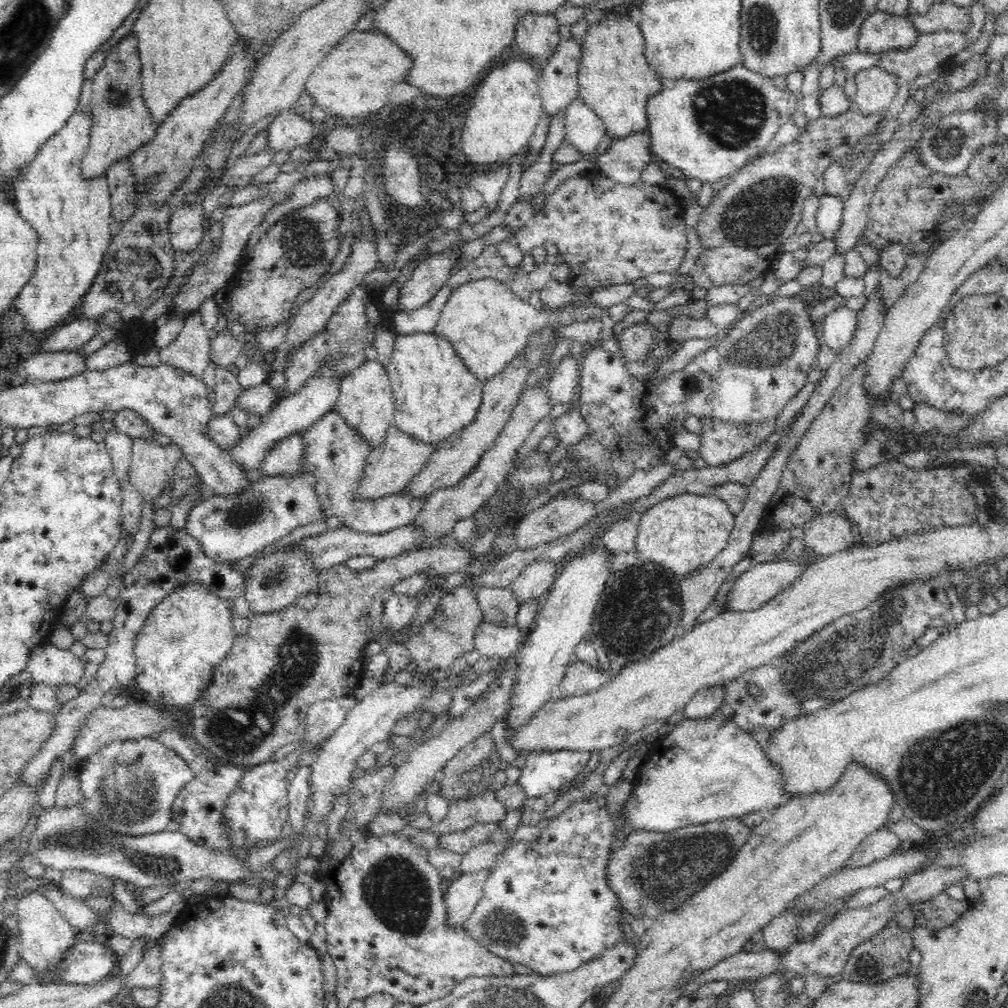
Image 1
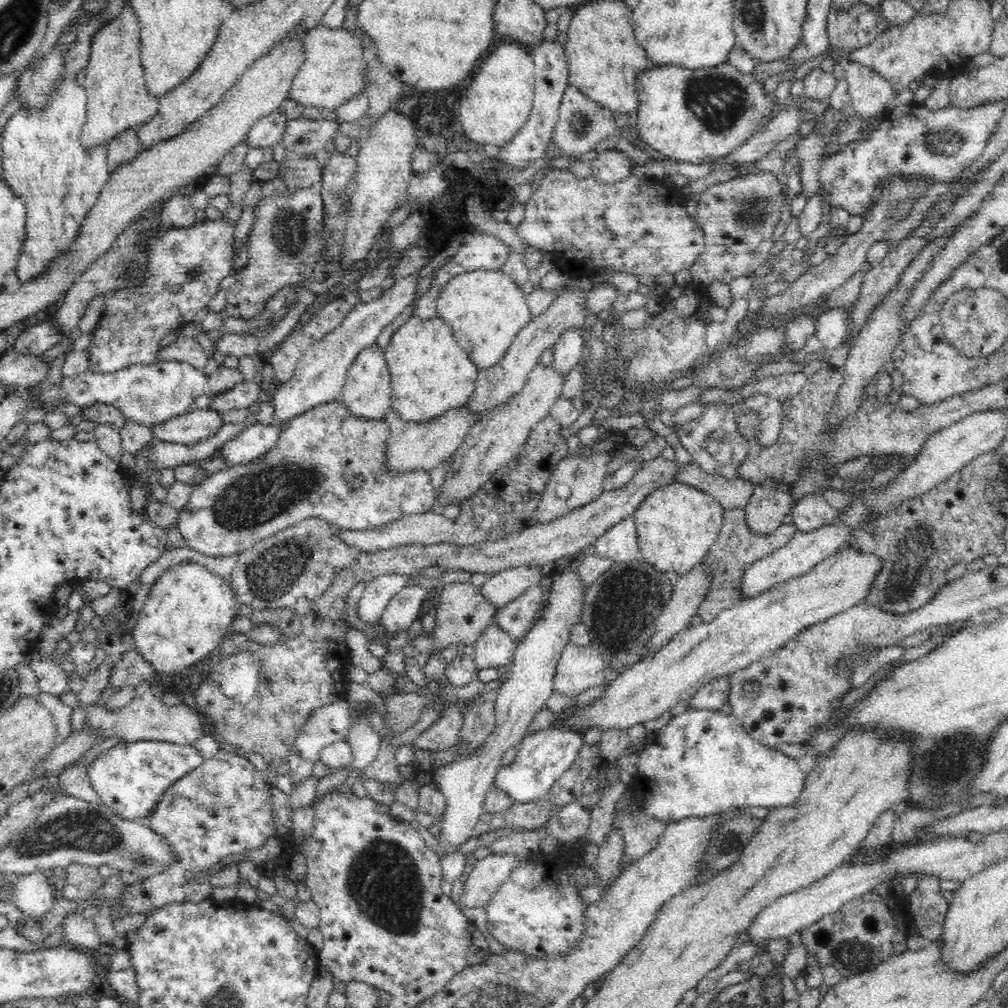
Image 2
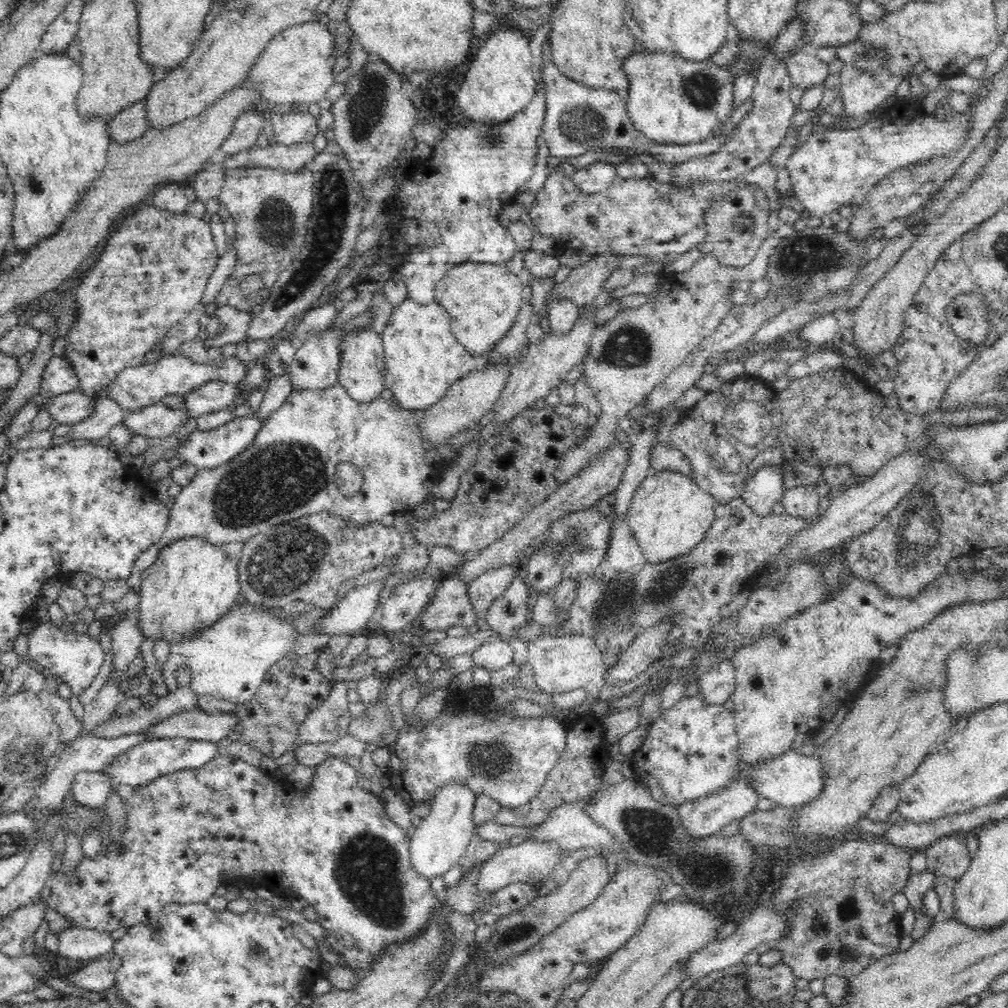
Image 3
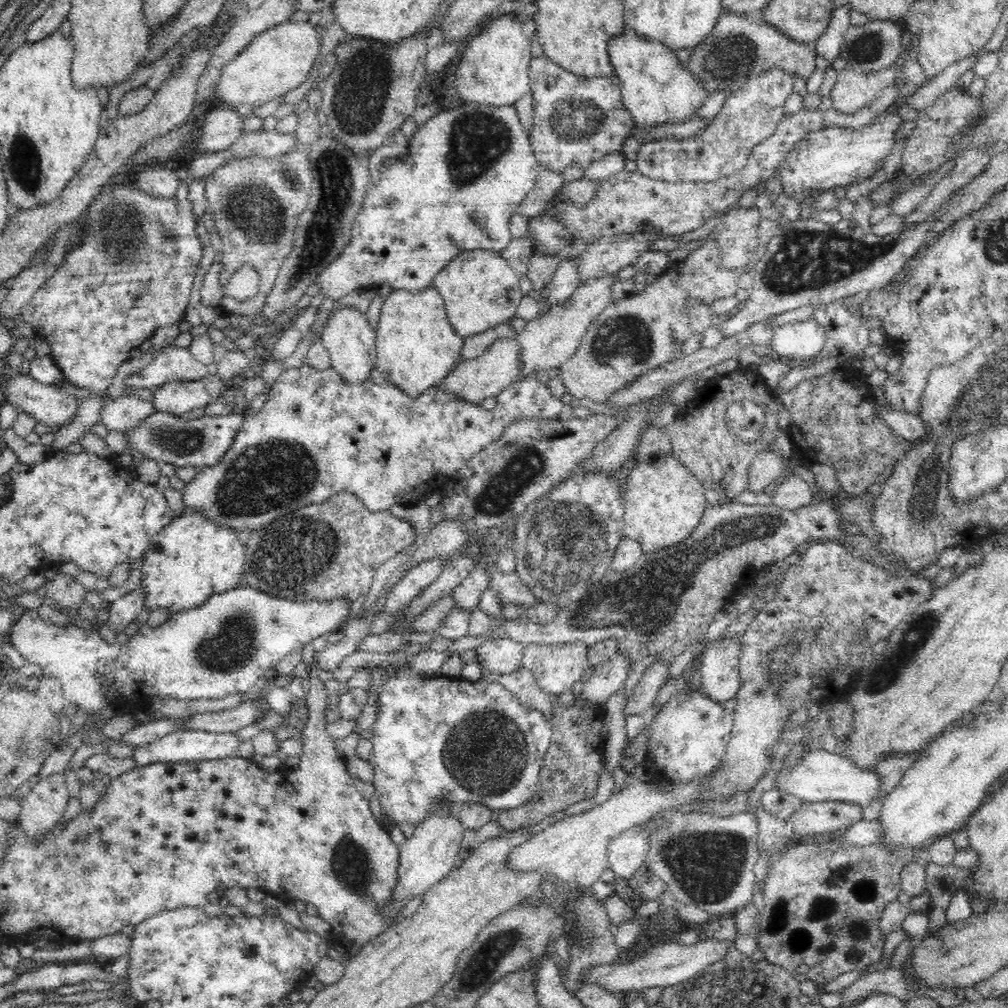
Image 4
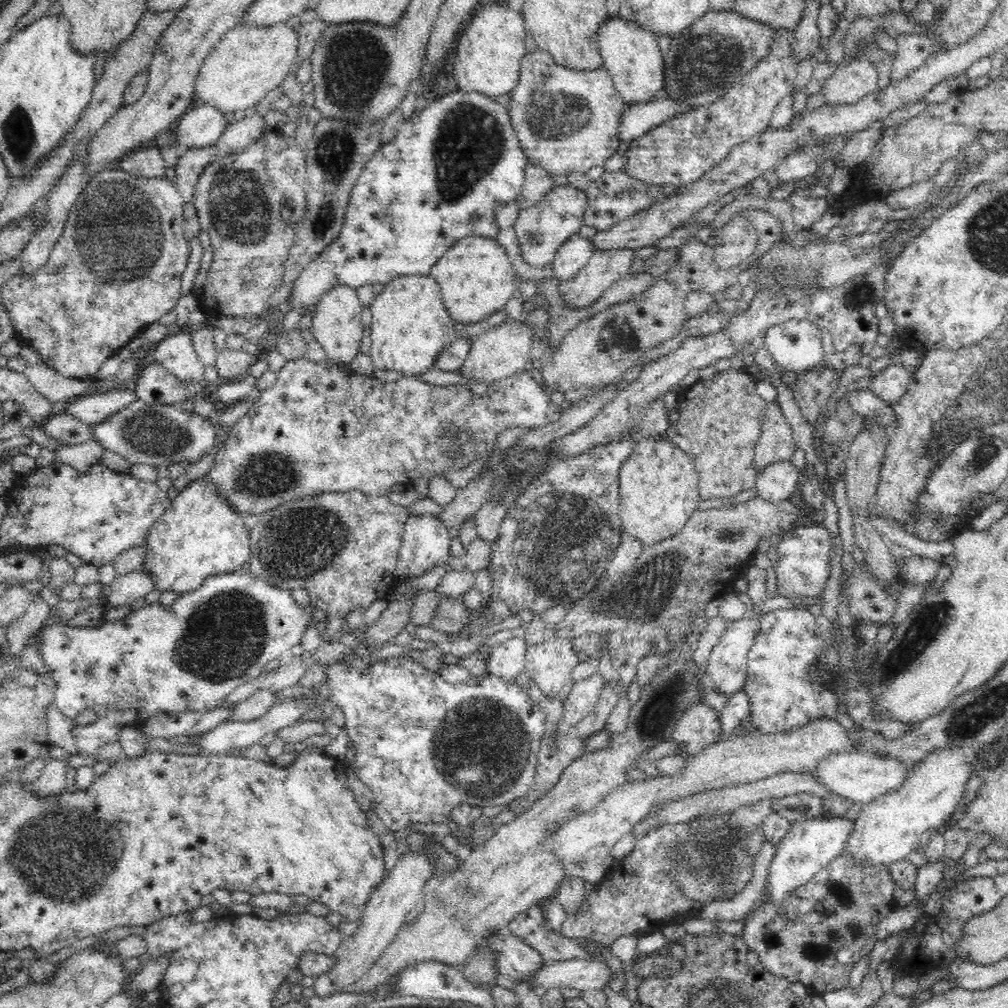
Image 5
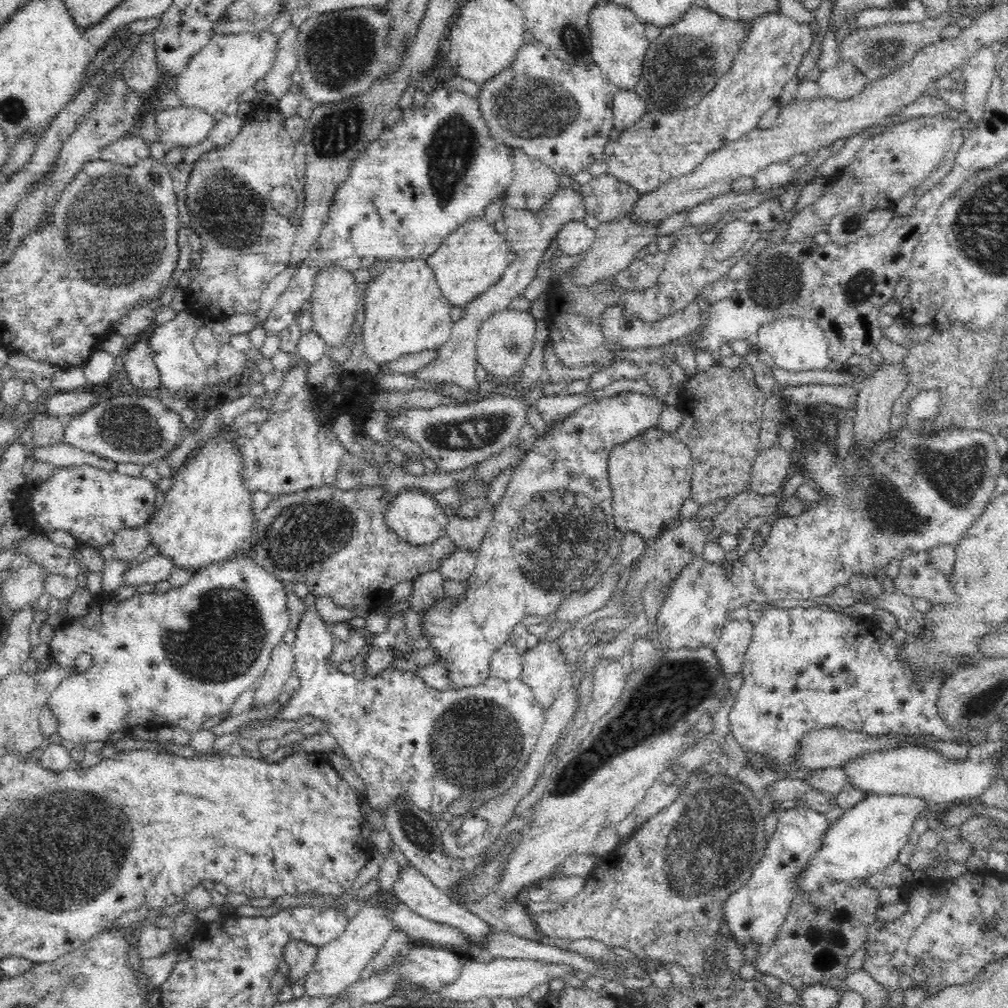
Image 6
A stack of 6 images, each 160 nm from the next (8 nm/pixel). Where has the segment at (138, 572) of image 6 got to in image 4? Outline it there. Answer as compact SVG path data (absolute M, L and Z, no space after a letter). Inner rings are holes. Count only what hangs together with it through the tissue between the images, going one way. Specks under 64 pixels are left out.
M143 589L124 594L122 598L114 600L109 606L107 625L114 633L124 632L124 628L138 616L144 606L145 591Z

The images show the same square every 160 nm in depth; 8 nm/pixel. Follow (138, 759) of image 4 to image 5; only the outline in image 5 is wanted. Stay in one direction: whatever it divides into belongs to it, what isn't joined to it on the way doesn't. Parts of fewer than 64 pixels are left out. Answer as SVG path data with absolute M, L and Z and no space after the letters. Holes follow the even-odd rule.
M394 656L384 661L375 663L372 668L368 670L357 670L344 662L336 662L336 664L328 664L326 666L325 679L319 684L309 687L306 694L285 699L282 702L276 702L264 716L258 717L256 720L251 721L226 721L225 723L218 724L216 728L212 728L208 732L199 733L200 736L193 743L200 745L200 750L204 754L214 755L228 755L235 749L246 748L251 744L259 744L263 736L276 732L280 728L290 726L296 723L299 718L302 718L308 710L318 708L318 706L329 711L332 707L339 706L344 713L343 727L347 730L349 736L350 748L354 750L355 760L353 761L352 773L358 777L364 784L368 785L372 792L372 805L371 809L379 816L387 826L387 830L397 831L405 828L409 824L440 822L447 824L451 818L452 810L460 804L468 804L471 806L492 807L502 806L505 808L510 805L516 798L526 796L526 791L531 787L533 778L536 774L537 767L537 754L541 749L541 740L547 730L547 716L546 713L528 697L528 693L514 683L514 681L506 681L503 678L486 675L486 676L469 676L466 681L459 684L451 684L436 672L427 670L423 665L417 664L412 659L406 656Z

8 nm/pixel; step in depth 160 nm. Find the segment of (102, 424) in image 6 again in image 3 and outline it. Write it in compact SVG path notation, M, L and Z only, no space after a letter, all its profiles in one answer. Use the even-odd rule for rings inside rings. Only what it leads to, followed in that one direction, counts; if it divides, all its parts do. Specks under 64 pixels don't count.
M249 414L245 417L235 417L230 422L211 430L199 430L192 432L186 440L180 442L171 455L177 455L186 464L191 464L198 469L214 469L220 464L231 461L245 448L251 446L256 434L260 430L262 420Z

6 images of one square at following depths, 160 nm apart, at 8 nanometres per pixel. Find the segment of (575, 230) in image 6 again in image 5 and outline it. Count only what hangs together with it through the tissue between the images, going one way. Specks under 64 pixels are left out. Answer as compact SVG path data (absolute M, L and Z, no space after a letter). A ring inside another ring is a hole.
M579 233L573 234L556 252L550 266L554 278L563 281L572 278L593 255L592 241Z

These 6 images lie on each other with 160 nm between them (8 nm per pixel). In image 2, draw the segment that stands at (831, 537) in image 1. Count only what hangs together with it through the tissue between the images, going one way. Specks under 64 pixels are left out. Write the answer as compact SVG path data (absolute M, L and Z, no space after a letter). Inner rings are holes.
M822 494L803 496L795 502L790 515L800 532L812 532L820 526L838 523L839 512L827 503Z

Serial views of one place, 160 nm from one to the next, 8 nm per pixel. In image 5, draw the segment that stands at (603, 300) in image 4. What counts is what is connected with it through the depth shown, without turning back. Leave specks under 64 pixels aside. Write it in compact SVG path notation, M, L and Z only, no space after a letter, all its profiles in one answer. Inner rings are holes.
M596 249L589 261L572 278L559 281L559 291L566 307L581 309L599 299L604 291L630 272L634 249L614 251Z

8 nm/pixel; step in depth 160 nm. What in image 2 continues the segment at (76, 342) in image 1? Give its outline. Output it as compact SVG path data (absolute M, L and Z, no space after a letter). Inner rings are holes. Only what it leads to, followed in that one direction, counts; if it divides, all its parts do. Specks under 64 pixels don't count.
M46 322L24 328L13 342L13 350L20 354L41 355L45 350L64 340L67 340L67 337L63 336L60 328L52 322Z

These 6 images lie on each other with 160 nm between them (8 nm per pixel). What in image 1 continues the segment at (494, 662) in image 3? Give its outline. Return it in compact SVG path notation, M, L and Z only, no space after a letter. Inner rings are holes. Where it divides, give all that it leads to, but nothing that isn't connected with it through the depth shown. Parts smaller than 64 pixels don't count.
M483 621L475 632L475 650L490 660L506 664L519 651L525 631Z

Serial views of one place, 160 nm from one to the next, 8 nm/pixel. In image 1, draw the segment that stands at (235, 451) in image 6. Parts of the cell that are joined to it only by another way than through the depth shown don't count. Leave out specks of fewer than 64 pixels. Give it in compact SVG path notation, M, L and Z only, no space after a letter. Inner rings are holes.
M190 582L174 592L170 592L147 616L135 638L133 652L136 656L136 686L142 690L145 699L153 704L176 711L178 708L191 708L201 692L208 686L218 664L232 652L236 635L232 631L232 615L235 614L231 602L210 593L202 584Z

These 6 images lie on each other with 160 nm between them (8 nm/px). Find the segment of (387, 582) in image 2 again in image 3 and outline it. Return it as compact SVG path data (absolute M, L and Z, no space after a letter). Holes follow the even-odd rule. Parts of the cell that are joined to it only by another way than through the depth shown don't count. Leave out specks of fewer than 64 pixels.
M374 581L366 587L356 587L344 594L321 618L311 634L347 634L364 628L380 606L384 582Z

